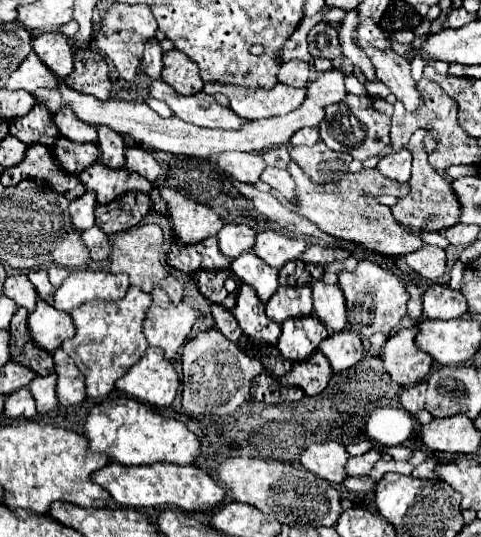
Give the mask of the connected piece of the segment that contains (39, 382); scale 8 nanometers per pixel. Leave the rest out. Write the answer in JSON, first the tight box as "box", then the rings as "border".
{"box":[29,375,57,413],"border":[[[45,375],[45,377],[35,377],[29,383],[29,389],[37,401],[37,411],[47,413],[55,409],[57,405],[57,375]]]}

